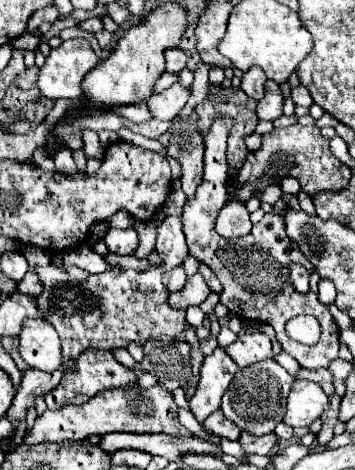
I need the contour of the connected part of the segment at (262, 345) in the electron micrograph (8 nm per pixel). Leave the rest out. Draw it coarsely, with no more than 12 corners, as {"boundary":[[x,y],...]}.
{"boundary":[[265,333],[239,335],[223,351],[243,369],[273,357]]}

